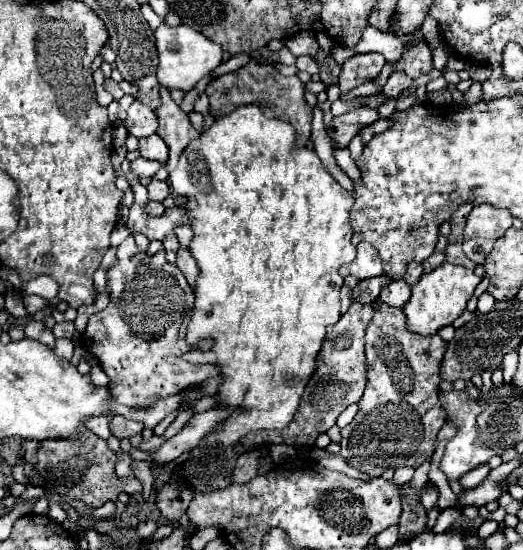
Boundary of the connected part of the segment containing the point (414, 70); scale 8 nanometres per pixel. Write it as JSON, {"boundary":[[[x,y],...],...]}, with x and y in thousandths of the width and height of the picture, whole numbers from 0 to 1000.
{"boundary":[[[795,78],[784,89],[772,89],[772,100],[753,118],[753,125],[772,129],[784,144],[799,144],[807,133],[822,133],[830,125],[822,85],[815,78]]]}

